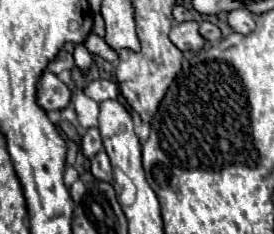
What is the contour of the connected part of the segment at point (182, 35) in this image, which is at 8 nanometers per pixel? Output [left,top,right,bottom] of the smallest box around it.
[169,21,205,51]

